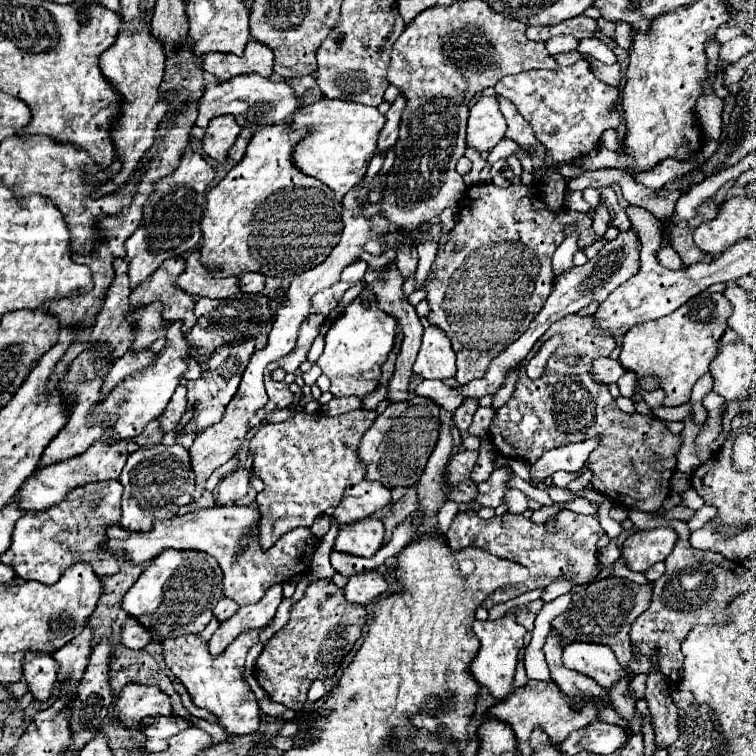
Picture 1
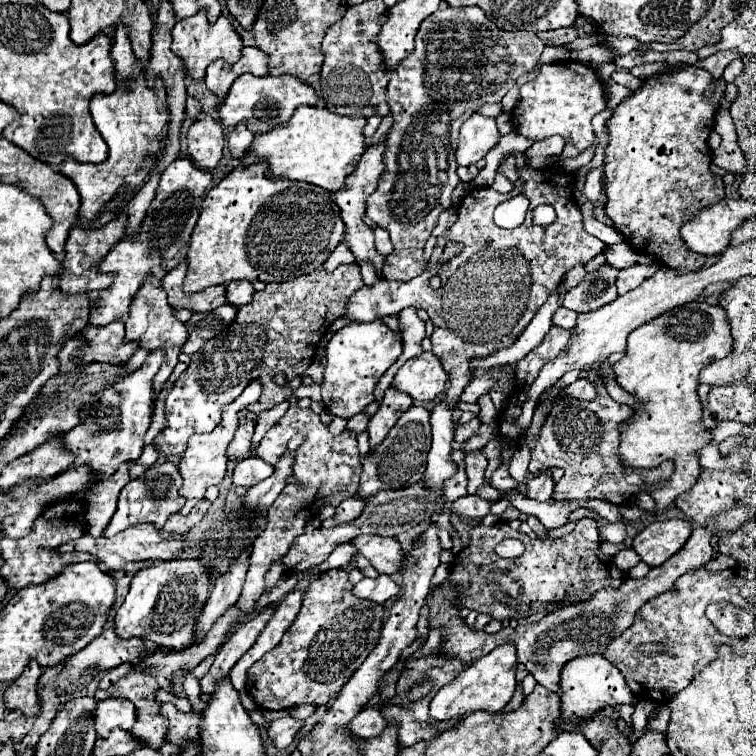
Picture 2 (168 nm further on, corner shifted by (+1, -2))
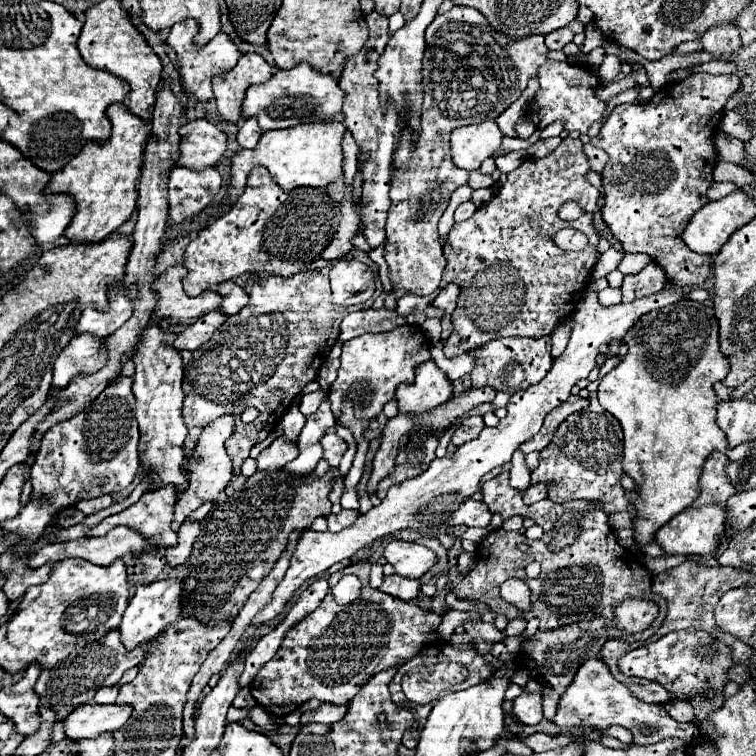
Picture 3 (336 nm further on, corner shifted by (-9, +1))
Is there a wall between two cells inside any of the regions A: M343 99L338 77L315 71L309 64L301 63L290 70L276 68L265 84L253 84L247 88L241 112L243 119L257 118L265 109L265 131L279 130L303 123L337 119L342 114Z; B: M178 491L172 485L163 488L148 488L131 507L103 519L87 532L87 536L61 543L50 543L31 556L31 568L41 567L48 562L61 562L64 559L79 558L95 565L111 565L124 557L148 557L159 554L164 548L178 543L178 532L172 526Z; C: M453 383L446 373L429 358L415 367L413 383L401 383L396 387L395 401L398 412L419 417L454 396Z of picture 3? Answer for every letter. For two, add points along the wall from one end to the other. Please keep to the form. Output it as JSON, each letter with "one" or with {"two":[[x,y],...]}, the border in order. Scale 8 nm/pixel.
{"A":"one","B":{"two":[[87,536],[100,536],[114,526],[125,525],[134,528],[162,549]]},"C":"one"}

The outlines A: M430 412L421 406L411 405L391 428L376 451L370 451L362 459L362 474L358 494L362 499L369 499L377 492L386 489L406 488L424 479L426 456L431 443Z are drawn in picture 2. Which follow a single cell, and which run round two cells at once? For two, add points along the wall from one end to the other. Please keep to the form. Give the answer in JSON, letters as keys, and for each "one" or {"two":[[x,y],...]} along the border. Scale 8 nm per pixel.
{"A":"one"}

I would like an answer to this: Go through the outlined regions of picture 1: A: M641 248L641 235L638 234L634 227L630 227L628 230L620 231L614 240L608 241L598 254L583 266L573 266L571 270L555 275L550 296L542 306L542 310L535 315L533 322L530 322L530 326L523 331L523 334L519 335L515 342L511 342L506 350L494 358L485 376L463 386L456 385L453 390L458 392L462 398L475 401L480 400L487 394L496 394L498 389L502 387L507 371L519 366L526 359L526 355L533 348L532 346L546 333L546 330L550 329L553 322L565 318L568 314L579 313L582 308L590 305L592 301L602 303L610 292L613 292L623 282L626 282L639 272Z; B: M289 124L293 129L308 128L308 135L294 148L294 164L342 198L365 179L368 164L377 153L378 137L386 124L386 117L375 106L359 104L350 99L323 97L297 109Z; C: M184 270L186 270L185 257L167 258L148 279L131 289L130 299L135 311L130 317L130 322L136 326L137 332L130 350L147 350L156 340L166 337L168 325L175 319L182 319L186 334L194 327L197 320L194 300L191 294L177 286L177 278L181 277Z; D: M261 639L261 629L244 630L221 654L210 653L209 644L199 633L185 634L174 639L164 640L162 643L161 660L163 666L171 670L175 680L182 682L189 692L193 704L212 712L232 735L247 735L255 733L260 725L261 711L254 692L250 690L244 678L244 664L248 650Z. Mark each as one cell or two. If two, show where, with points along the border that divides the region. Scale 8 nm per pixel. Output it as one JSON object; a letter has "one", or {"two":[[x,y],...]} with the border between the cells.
{"A":"one","B":"one","C":{"two":[[135,309],[158,300],[163,306],[162,315],[167,325]]},"D":"one"}

